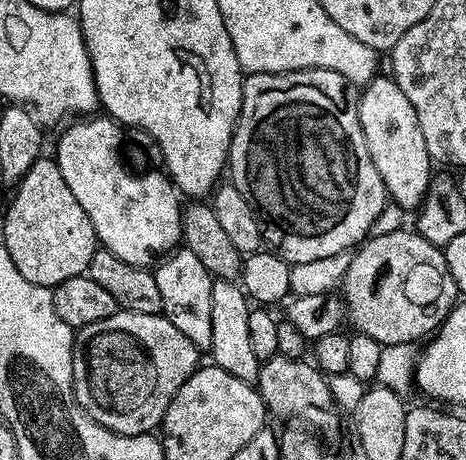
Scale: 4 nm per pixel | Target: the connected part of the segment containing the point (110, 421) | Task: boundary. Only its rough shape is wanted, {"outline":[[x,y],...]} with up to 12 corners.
{"outline":[[159,314],[77,329],[74,400],[121,436],[159,427],[200,350]]}

